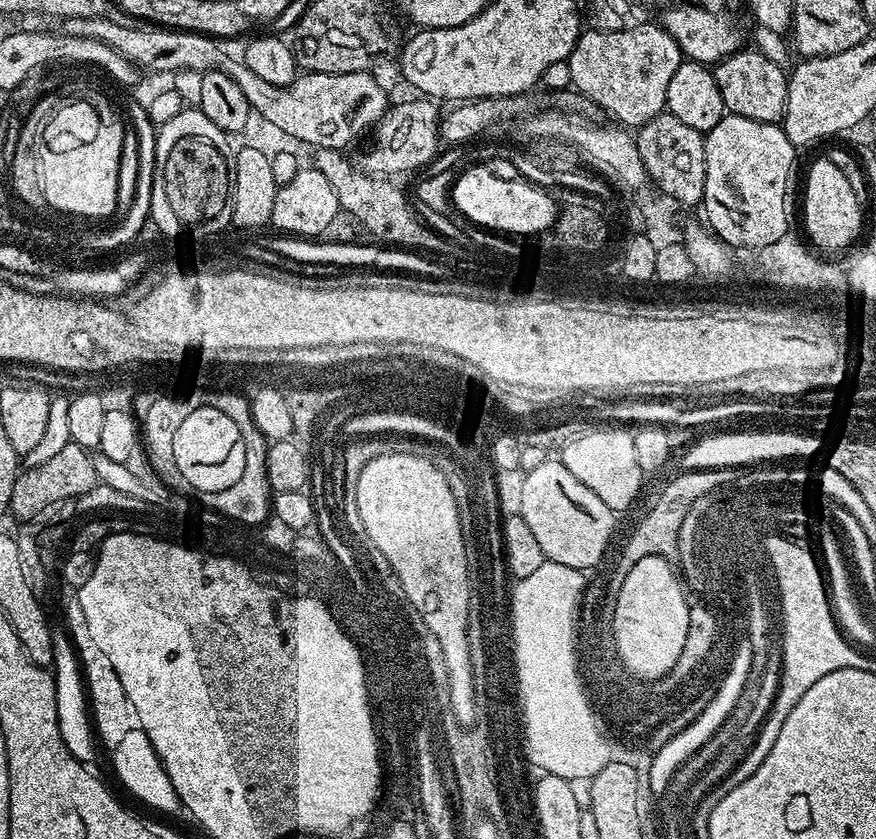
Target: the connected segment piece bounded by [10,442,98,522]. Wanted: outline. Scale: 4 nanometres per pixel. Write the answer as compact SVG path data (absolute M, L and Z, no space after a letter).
M69 442L54 454L46 462L42 462L33 468L25 467L19 473L14 482L12 502L10 505L11 515L17 516L20 522L33 521L39 517L46 506L60 503L64 499L76 500L87 494L90 489L98 484L94 470L94 462L89 450L80 442Z

